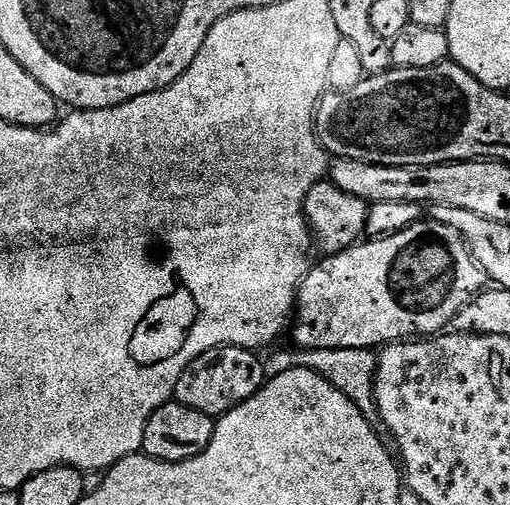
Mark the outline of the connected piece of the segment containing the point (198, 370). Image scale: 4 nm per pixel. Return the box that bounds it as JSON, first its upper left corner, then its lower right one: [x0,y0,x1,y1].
[173,347,264,417]

